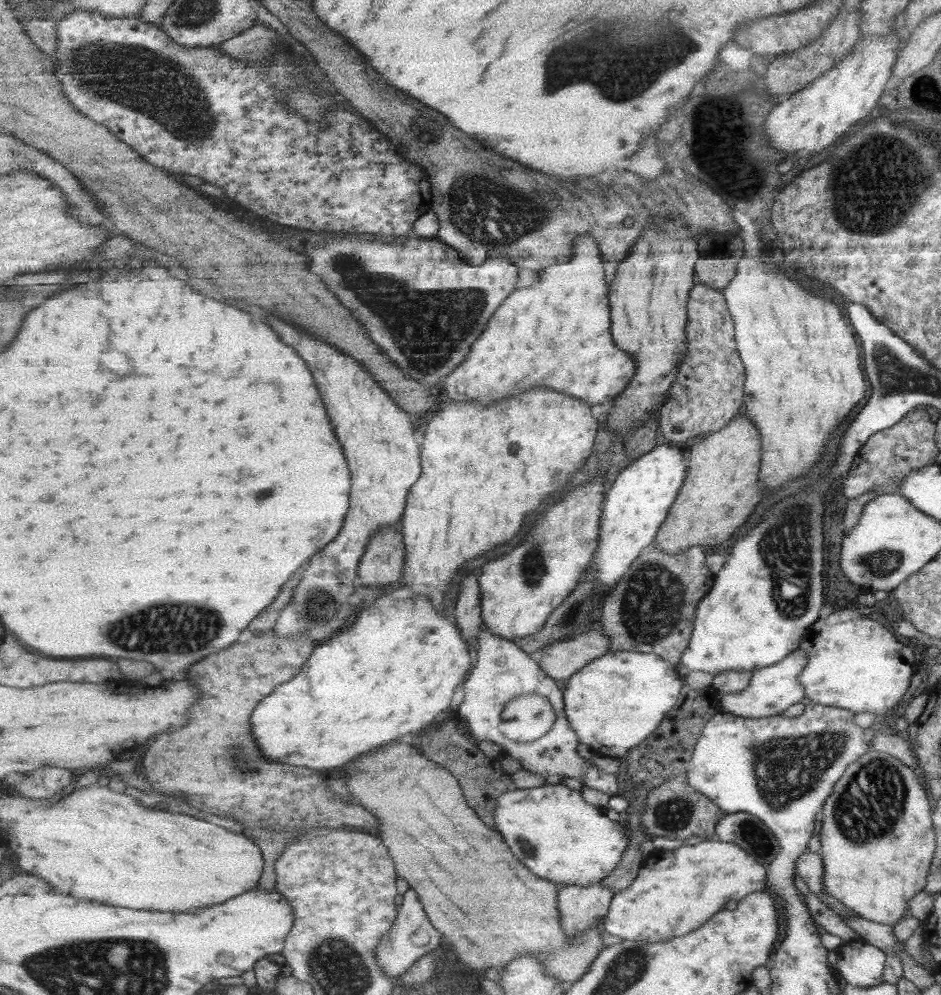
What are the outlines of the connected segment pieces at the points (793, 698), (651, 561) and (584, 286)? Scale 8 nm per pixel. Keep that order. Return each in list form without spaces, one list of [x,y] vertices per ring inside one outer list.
[[[797,648],[771,666],[756,668],[751,673],[747,688],[733,694],[719,694],[720,708],[718,712],[741,715],[745,718],[761,718],[779,715],[791,704],[801,702],[804,690],[798,681],[799,673],[803,670],[807,657],[803,650]]]
[[[652,545],[647,548],[647,552],[641,553],[641,556],[631,565],[629,572],[616,584],[613,592],[605,600],[601,627],[611,639],[610,651],[635,650],[655,653],[675,666],[681,664],[684,652],[690,648],[699,601],[706,596],[714,582],[703,558],[705,554],[701,552],[699,546],[691,546],[683,554],[669,554]]]
[[[578,234],[574,241],[574,257],[569,263],[549,266],[538,275],[539,284],[521,288],[491,317],[491,326],[472,346],[472,351],[455,371],[445,378],[443,388],[456,402],[478,402],[490,406],[508,396],[516,396],[530,388],[546,386],[553,391],[574,396],[591,405],[615,401],[635,376],[637,365],[632,354],[619,348],[611,332],[610,283],[605,280],[605,264],[598,242],[591,234]]]

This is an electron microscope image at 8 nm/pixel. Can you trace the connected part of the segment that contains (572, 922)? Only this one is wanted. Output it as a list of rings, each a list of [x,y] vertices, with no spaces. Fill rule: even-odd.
[[[603,883],[591,886],[562,886],[558,896],[558,909],[563,930],[568,936],[586,932],[588,928],[601,928],[601,922],[610,913],[616,895]]]

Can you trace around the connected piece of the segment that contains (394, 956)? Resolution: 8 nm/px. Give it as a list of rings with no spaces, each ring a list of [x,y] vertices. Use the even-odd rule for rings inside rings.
[[[409,890],[405,896],[403,896],[403,904],[399,905],[398,920],[394,922],[394,928],[390,930],[382,941],[379,943],[376,951],[378,952],[378,963],[382,966],[382,969],[394,979],[397,979],[405,974],[414,962],[417,962],[422,956],[429,954],[432,950],[441,947],[441,942],[445,941],[444,934],[434,927],[434,924],[430,921],[428,914],[423,908],[423,904],[419,902],[419,896],[415,894],[415,890]],[[423,931],[425,936],[429,936],[428,943],[424,945],[415,944],[413,936],[417,932]]]

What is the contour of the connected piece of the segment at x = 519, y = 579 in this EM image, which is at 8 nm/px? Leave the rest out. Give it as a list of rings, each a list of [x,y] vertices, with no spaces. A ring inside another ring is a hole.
[[[603,476],[592,478],[587,484],[573,492],[568,492],[562,501],[553,503],[547,508],[543,518],[530,528],[525,542],[485,564],[483,574],[479,578],[481,594],[483,595],[483,617],[486,624],[495,635],[507,640],[515,640],[521,636],[529,636],[541,632],[543,624],[549,620],[549,614],[555,612],[565,598],[577,588],[581,578],[590,571],[600,545],[600,528],[606,501],[606,482]]]

